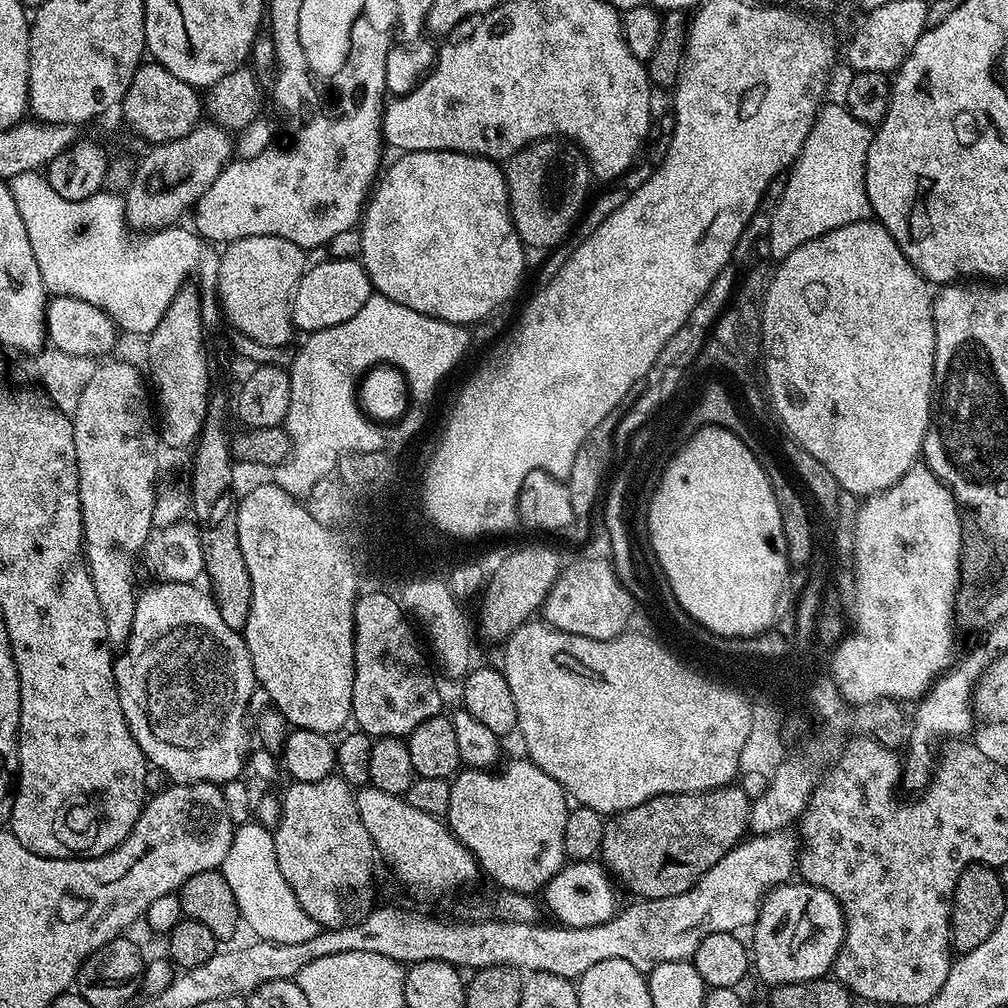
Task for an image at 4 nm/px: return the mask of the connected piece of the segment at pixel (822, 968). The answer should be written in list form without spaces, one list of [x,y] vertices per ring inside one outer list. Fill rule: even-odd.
[[[803,882],[780,884],[764,895],[756,923],[750,929],[750,935],[752,935],[752,944],[750,940],[751,967],[768,983],[768,986],[827,977],[833,971],[836,955],[844,941],[845,931],[844,911],[840,909],[840,903],[834,898],[834,894]]]

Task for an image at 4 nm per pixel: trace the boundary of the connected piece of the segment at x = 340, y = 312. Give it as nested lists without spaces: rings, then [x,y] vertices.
[[[324,258],[321,264],[316,264],[313,268],[311,265],[294,286],[290,296],[290,315],[293,325],[299,331],[301,328],[304,334],[338,326],[338,322],[354,318],[354,314],[358,314],[358,310],[366,306],[366,302],[373,294],[372,283],[359,259]]]

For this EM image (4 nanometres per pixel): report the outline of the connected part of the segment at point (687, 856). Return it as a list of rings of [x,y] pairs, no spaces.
[[[725,786],[722,788],[711,788],[708,792],[675,792],[669,796],[655,796],[646,802],[642,802],[638,806],[634,806],[625,812],[615,813],[605,823],[604,837],[602,838],[602,846],[600,847],[599,859],[602,861],[605,868],[621,885],[625,884],[630,891],[633,892],[633,897],[643,898],[645,900],[657,900],[658,898],[674,898],[674,894],[682,894],[699,882],[702,877],[715,866],[721,858],[735,845],[745,839],[746,833],[749,831],[748,826],[748,810],[750,801],[747,791],[743,787],[736,788],[737,786]]]

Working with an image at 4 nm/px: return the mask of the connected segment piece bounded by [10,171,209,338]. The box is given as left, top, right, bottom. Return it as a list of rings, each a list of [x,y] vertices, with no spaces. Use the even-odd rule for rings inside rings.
[[[39,171],[11,177],[10,187],[14,194],[14,202],[18,202],[18,214],[22,214],[22,222],[26,222],[26,234],[30,238],[30,246],[34,249],[34,258],[38,261],[38,270],[42,270],[42,282],[45,289],[57,296],[82,298],[84,302],[90,302],[94,306],[98,306],[107,316],[112,317],[112,323],[116,325],[121,333],[133,332],[134,335],[141,336],[141,338],[149,337],[151,332],[158,326],[158,322],[162,321],[162,316],[165,314],[167,307],[170,306],[175,296],[179,294],[180,289],[191,281],[188,279],[208,260],[209,245],[204,237],[193,231],[191,227],[188,227],[188,229],[180,228],[181,226],[169,226],[148,230],[143,234],[136,234],[140,236],[131,236],[128,233],[130,224],[124,214],[124,201],[119,195],[112,195],[108,191],[101,190],[95,192],[90,198],[82,198],[81,200],[62,198],[62,194],[56,193],[54,186],[50,186],[47,175],[41,174]]]

